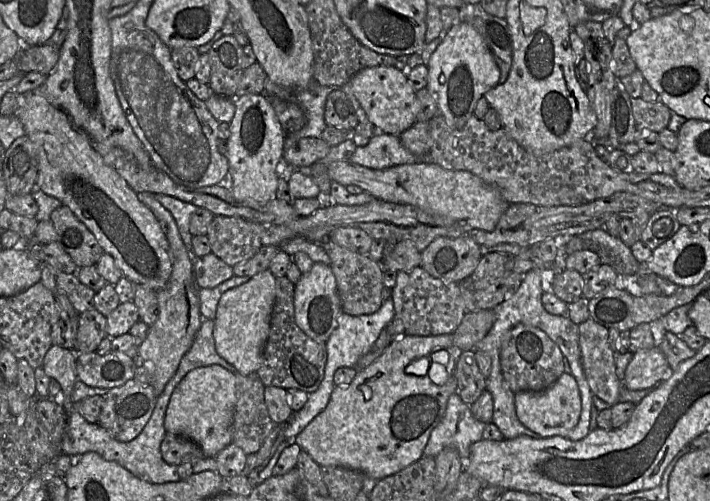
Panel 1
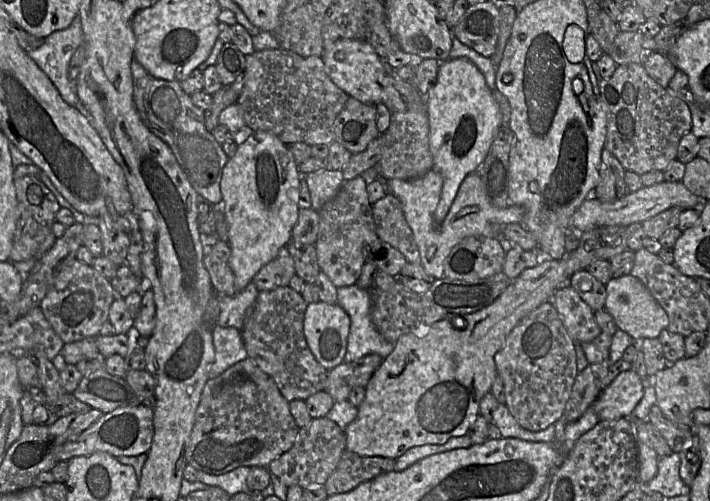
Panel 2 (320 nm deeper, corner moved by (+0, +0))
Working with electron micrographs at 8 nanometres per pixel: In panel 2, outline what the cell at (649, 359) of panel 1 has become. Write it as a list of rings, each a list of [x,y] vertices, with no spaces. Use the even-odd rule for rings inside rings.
[[[633,369],[618,374],[592,404],[600,421],[632,417],[646,383]]]

